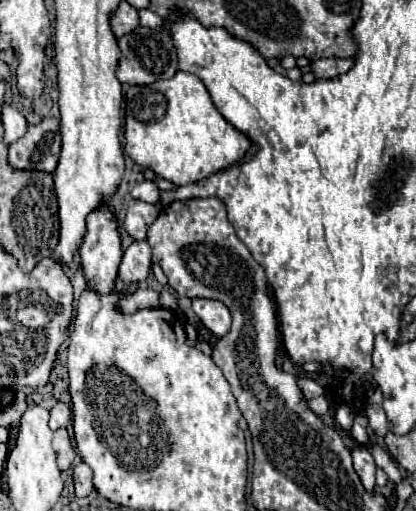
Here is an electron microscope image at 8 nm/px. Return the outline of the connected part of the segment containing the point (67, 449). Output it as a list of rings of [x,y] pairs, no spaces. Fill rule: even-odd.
[[[60,427],[60,429],[54,431],[54,449],[56,449],[56,455],[58,455],[58,467],[62,471],[66,471],[72,465],[76,453],[72,449],[70,437],[68,437],[68,433],[66,433],[64,427]]]

